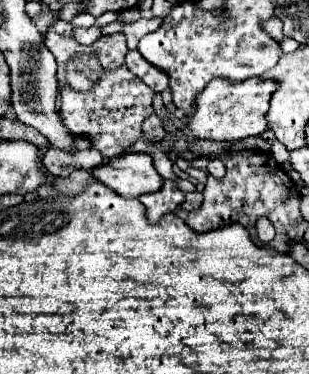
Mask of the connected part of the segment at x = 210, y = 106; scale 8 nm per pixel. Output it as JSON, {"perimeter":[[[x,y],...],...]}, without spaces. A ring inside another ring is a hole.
{"perimeter":[[[259,77],[245,79],[241,83],[231,83],[227,79],[213,79],[195,101],[195,115],[185,117],[185,127],[197,139],[209,141],[237,141],[249,135],[261,135],[267,129],[265,113],[269,109],[269,99],[277,89],[275,81],[261,81]]]}

